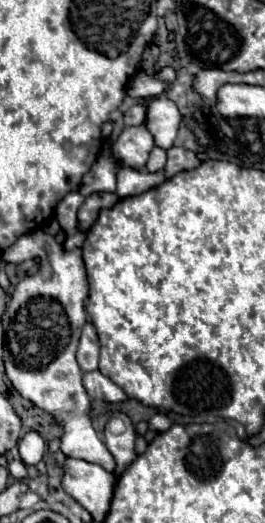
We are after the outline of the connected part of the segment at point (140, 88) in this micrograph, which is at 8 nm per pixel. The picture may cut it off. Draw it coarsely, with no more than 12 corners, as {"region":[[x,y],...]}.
{"region":[[144,70],[132,78],[130,96],[160,96],[166,82],[158,82]]}

